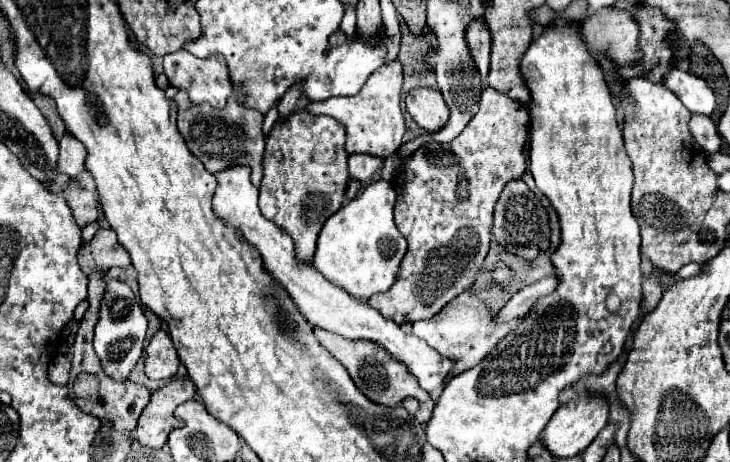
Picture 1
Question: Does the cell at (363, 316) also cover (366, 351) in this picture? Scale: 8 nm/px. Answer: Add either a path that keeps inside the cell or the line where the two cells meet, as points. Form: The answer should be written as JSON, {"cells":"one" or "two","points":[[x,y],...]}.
{"cells":"two","points":[[325,330],[350,340],[371,340],[372,342],[377,342],[380,346],[386,348],[394,358],[397,358],[404,364]]}

